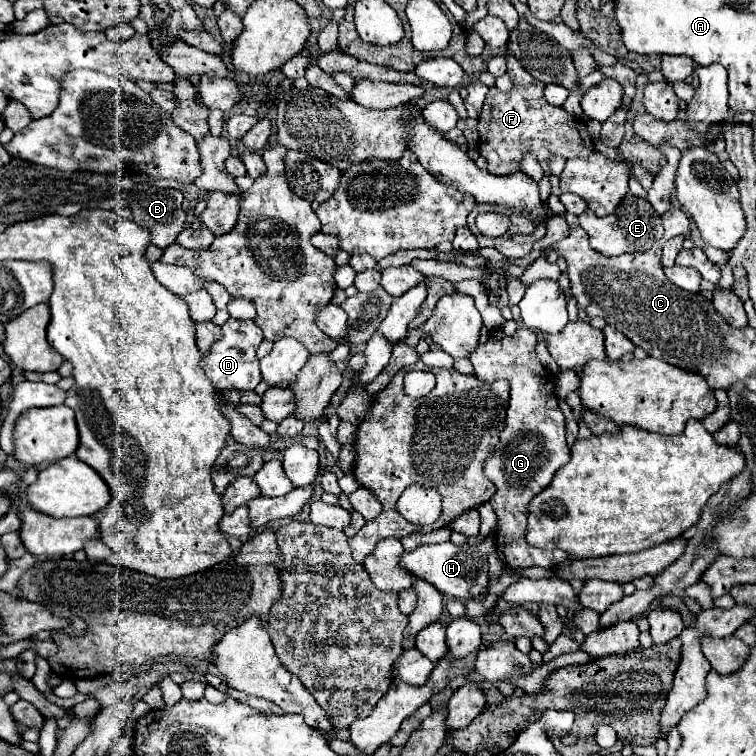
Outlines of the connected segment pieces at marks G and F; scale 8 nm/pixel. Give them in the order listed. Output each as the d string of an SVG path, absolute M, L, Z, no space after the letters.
M519 327L512 336L496 330L486 344L478 346L474 358L470 358L478 380L510 380L510 406L506 414L506 426L500 432L500 442L494 446L484 464L486 478L496 486L496 494L490 500L498 516L496 548L504 554L504 564L510 568L554 566L550 550L536 548L526 542L528 504L552 482L556 470L570 460L564 432L564 414L554 394L554 376L538 362L534 350L537 342L537 335L523 327Z
M506 54L508 76L512 80L512 88L508 92L490 90L478 118L480 132L480 154L488 160L488 172L492 174L514 174L520 170L520 160L524 150L532 150L544 170L544 178L540 180L540 200L546 202L550 196L550 154L560 154L564 158L586 158L594 152L594 142L586 130L586 124L574 116L570 116L564 108L552 106L544 98L544 82L532 78L520 62Z

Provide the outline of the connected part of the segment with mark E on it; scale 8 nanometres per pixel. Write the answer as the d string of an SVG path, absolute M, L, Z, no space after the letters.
M626 194L626 198L622 200L622 204L618 206L618 210L612 216L598 218L594 212L580 214L580 226L590 236L590 246L604 256L620 256L626 252L644 252L644 250L652 248L654 242L660 240L662 232L664 232L660 216L654 212L650 202L644 198L636 198L632 194Z

